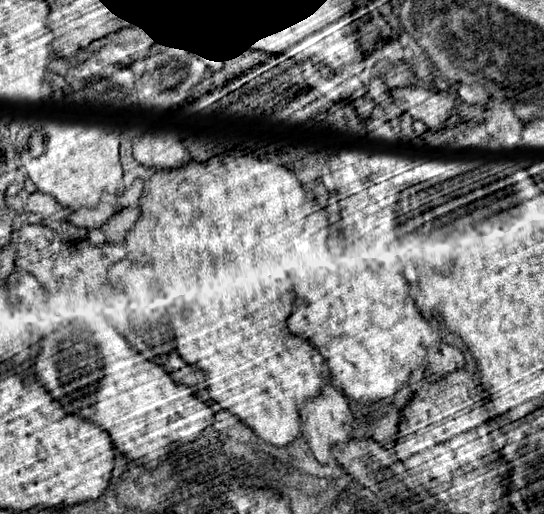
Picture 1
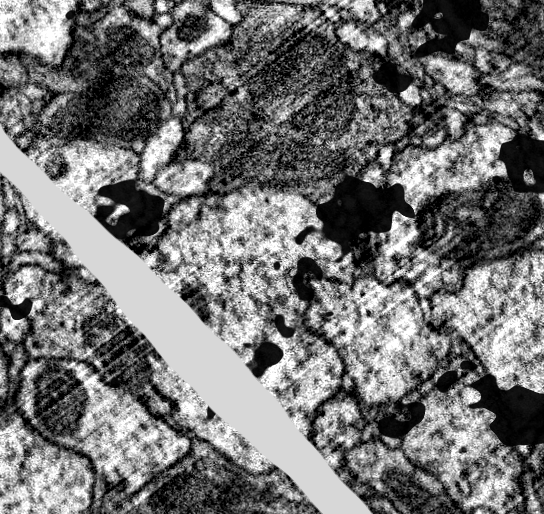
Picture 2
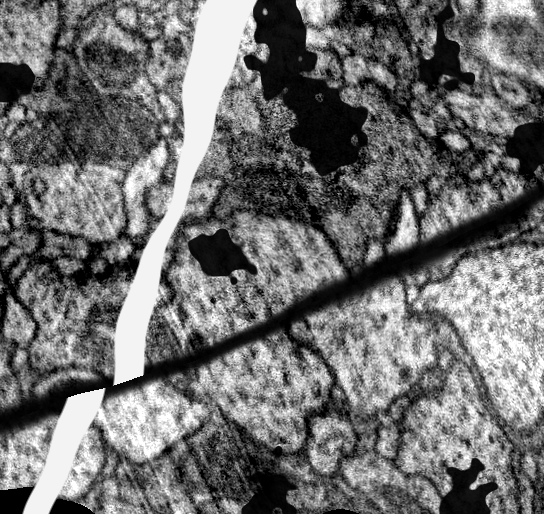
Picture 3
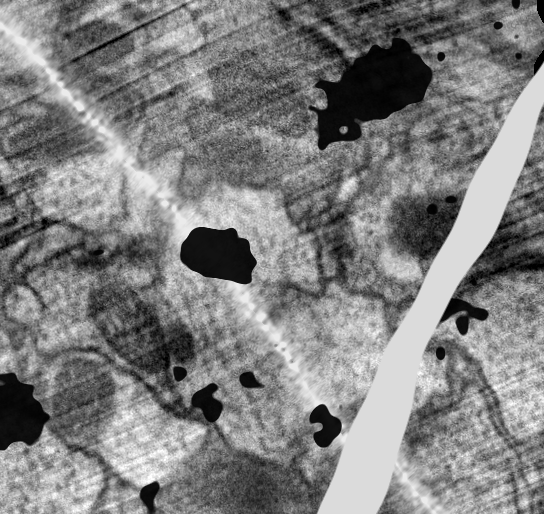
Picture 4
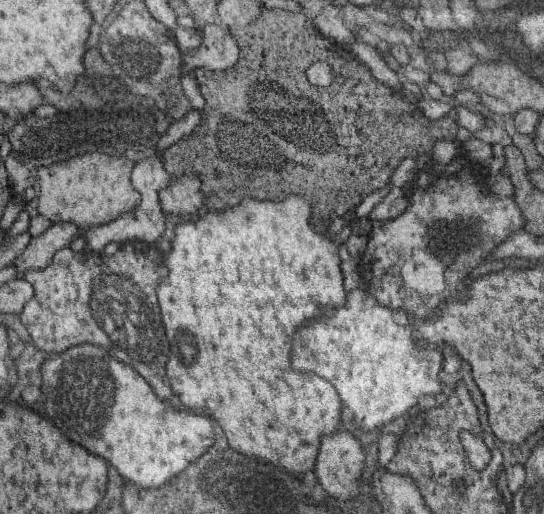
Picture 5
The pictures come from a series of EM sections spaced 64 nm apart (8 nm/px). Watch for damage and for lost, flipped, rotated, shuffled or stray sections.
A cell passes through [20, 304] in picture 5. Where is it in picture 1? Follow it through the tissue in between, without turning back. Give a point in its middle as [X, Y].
[32, 291]

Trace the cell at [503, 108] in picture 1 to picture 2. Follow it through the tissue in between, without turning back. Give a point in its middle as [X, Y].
[527, 101]

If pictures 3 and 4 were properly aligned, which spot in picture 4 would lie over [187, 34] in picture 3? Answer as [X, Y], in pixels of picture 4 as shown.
[172, 7]

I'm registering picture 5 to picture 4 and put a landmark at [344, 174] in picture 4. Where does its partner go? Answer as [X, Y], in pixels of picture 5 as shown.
[368, 188]

